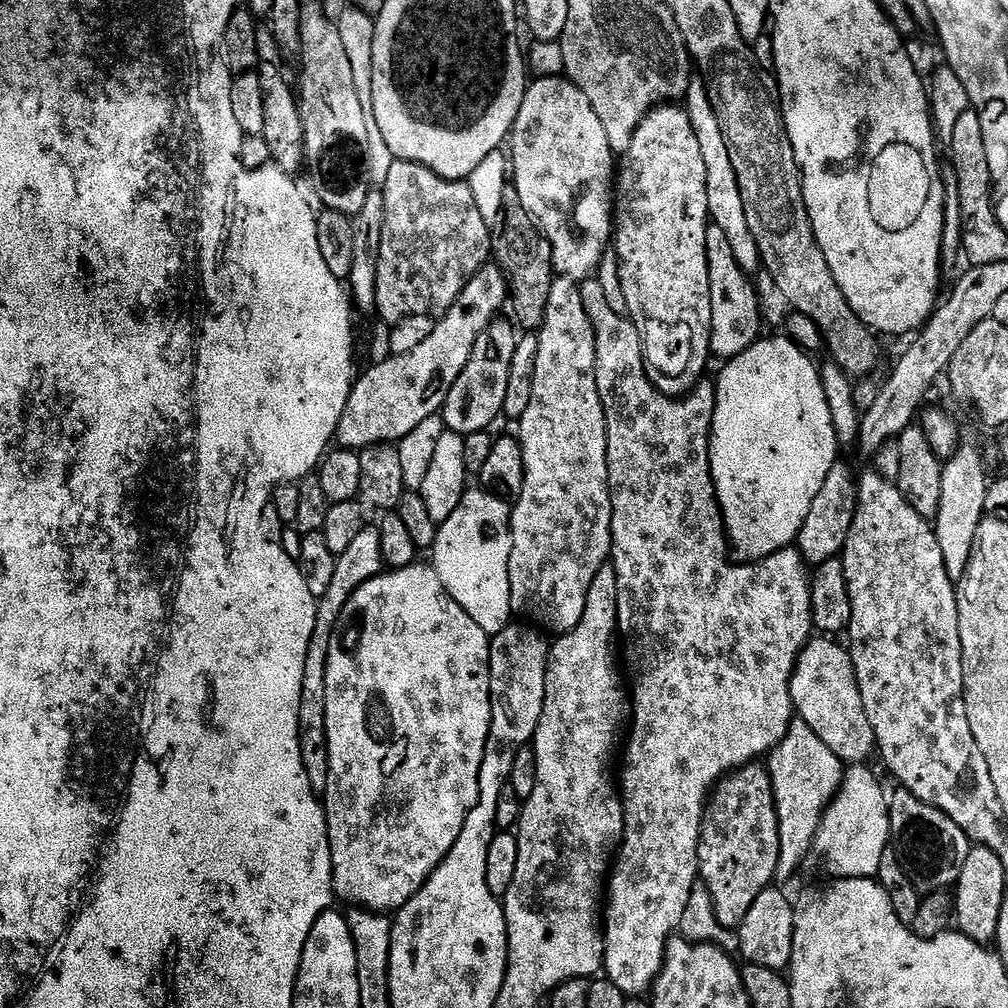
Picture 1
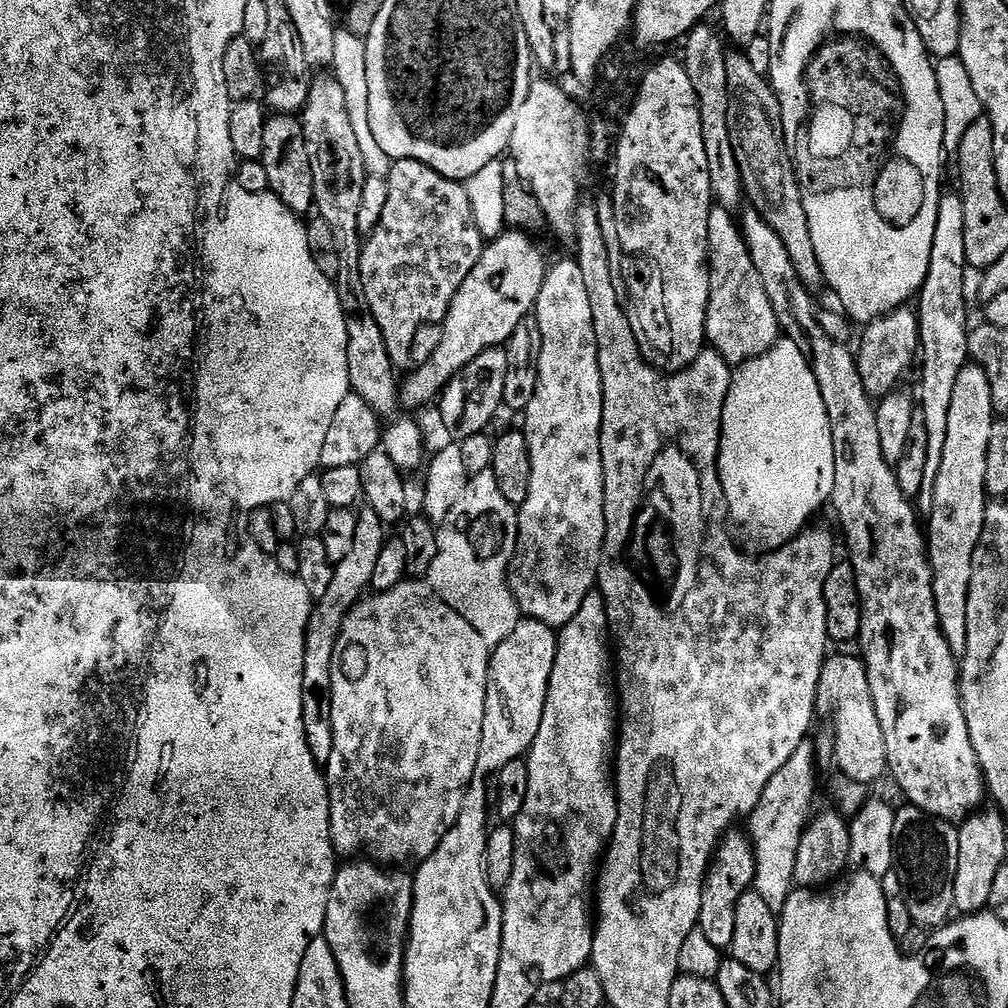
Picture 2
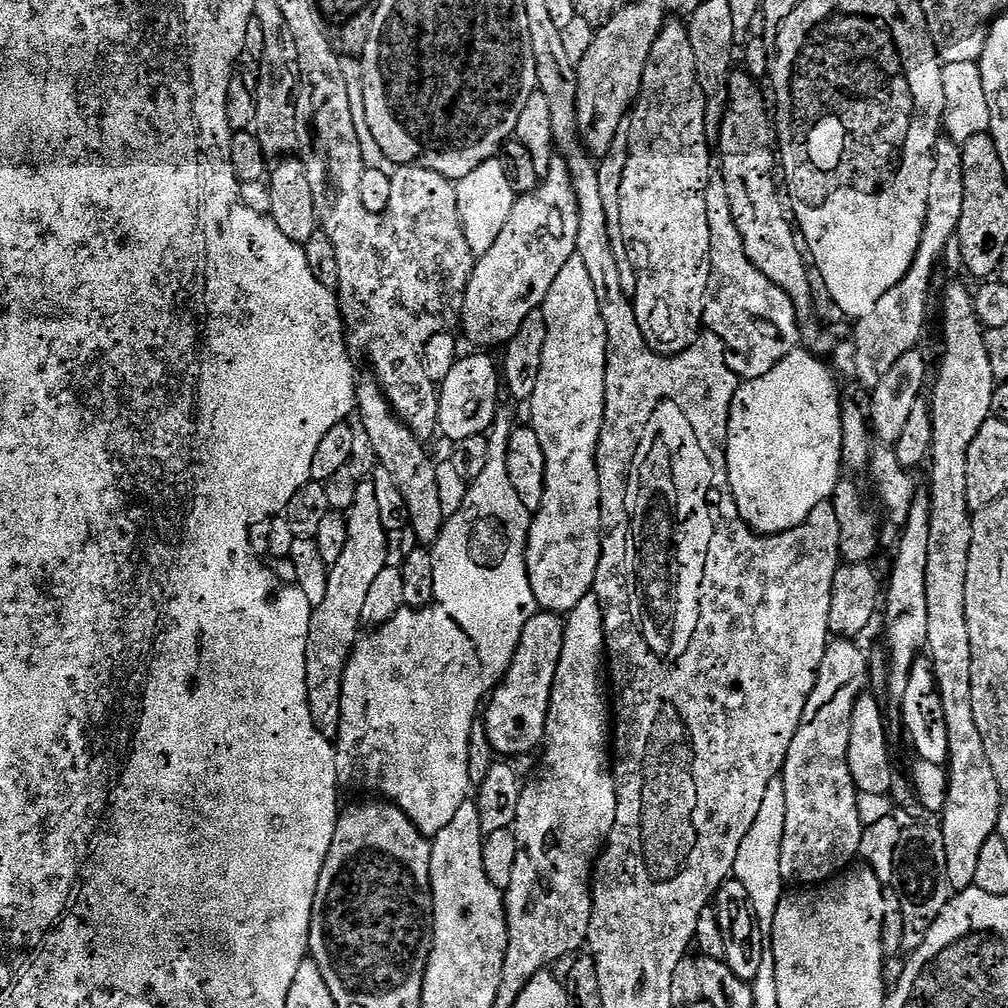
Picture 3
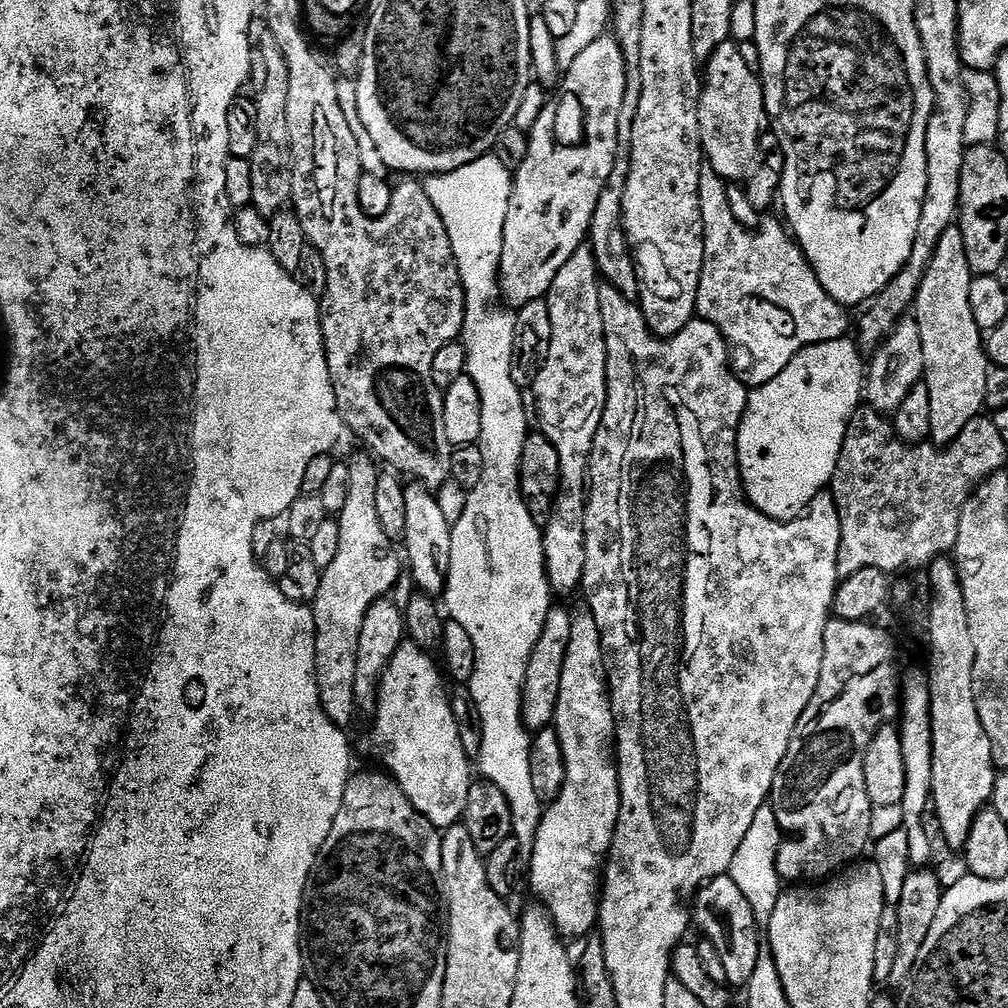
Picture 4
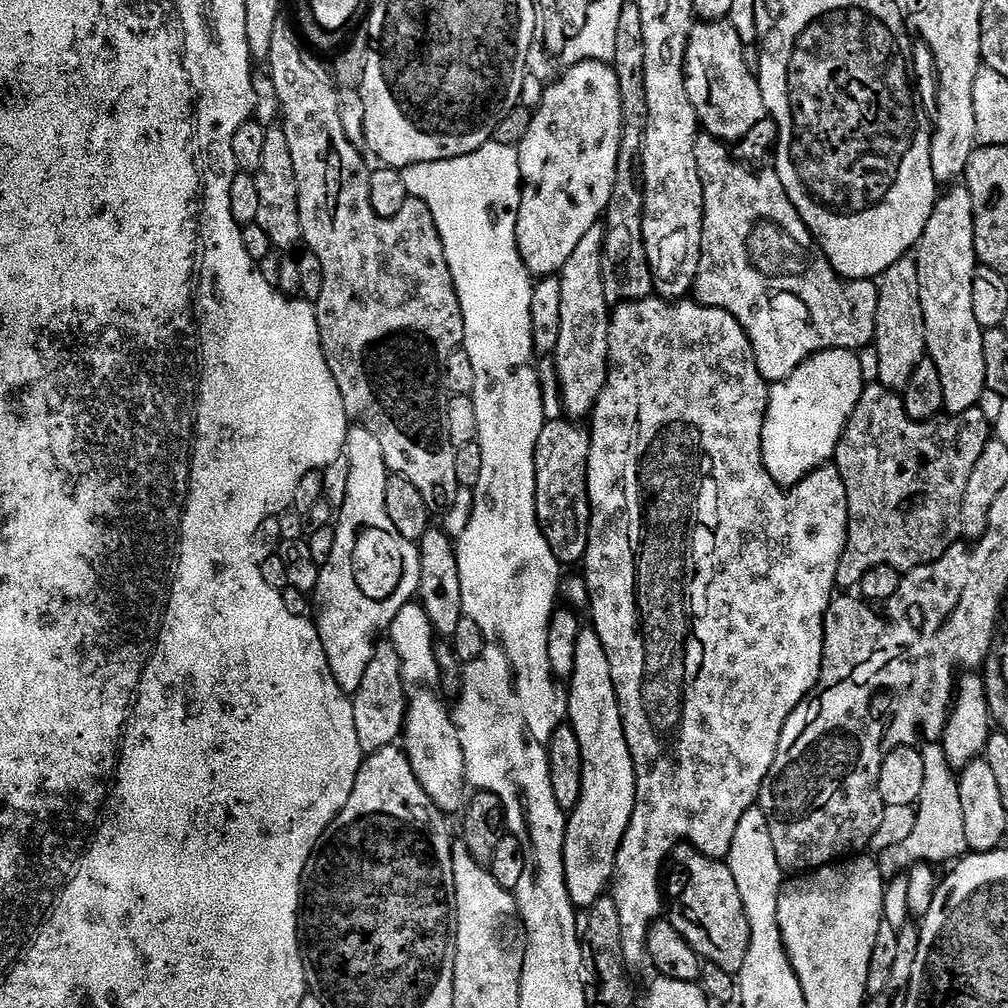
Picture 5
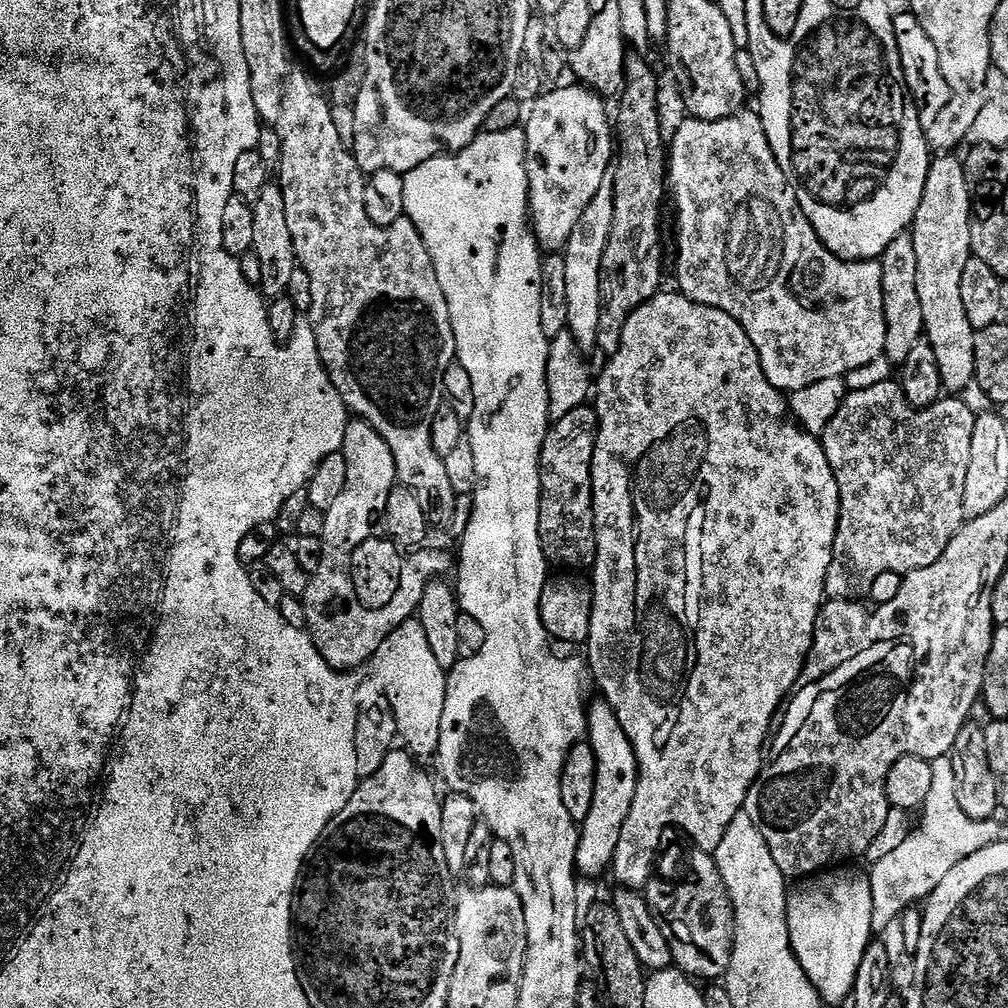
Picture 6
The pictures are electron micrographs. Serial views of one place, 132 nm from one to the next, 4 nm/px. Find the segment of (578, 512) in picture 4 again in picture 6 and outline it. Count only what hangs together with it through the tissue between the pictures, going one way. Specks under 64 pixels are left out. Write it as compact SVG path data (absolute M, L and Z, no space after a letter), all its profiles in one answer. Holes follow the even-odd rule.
M607 179L602 182L598 194L594 194L590 206L582 210L582 218L578 218L578 226L574 226L574 234L570 234L567 244L562 249L566 262L567 331L572 333L574 342L585 354L591 353L590 350L596 348L598 338L600 271L602 254L606 254L606 242L610 238L610 226L614 226L614 190L611 179Z

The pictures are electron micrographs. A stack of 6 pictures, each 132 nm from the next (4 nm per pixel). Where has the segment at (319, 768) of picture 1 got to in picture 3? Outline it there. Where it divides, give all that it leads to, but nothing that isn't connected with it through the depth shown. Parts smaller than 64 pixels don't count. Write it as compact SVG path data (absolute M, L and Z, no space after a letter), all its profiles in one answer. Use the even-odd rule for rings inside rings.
M371 479L360 480L354 506L350 506L346 515L346 550L342 550L342 558L338 558L338 562L330 566L326 598L322 598L322 602L313 607L310 634L306 638L306 690L310 702L310 718L314 718L316 729L331 741L335 741L340 732L344 671L362 632L360 619L362 605L366 603L366 593L369 592L374 578L378 578L378 574L382 574L382 570L390 564L390 534L382 526L378 498L374 494Z

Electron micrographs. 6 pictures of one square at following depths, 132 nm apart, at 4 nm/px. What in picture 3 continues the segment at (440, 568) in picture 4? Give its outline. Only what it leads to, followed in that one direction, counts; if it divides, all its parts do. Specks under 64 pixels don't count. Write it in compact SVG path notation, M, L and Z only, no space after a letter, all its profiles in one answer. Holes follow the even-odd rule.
M374 378L361 379L356 385L356 406L360 424L368 435L368 444L377 456L379 467L390 470L402 498L406 498L410 532L417 536L424 546L435 544L444 529L445 516L442 514L442 501L438 495L437 461L428 457L425 441L419 440L396 416L392 404L386 398L383 388Z

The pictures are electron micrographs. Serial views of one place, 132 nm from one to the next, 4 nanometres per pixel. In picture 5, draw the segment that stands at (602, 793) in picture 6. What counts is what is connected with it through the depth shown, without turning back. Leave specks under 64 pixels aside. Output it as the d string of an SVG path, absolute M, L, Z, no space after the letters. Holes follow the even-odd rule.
M591 626L581 627L578 634L578 646L570 683L572 685L567 685L566 688L568 694L566 720L574 730L580 747L580 797L568 816L568 829L564 835L564 858L568 894L577 909L587 910L609 891L613 883L619 847L622 846L622 838L630 826L636 801L636 767L626 742L620 703L610 674L610 662L606 658L606 650L598 638L596 629Z

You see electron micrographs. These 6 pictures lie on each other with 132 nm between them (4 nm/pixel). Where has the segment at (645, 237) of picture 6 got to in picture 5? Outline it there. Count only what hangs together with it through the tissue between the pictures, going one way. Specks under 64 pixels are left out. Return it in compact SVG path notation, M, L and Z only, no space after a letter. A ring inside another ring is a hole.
M628 2L622 10L618 25L617 50L614 67L620 79L624 103L624 133L616 171L614 194L608 203L604 234L604 289L609 301L646 300L653 295L654 277L644 248L644 194L638 183L638 157L644 143L644 128L648 124L646 90L644 89L644 59L646 46L642 38L640 6Z

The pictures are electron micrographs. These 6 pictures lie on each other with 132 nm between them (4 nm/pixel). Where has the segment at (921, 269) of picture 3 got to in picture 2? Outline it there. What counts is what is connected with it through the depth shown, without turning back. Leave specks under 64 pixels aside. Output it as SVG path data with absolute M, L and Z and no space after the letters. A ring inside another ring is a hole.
M905 306L888 312L882 318L872 321L859 333L860 349L855 349L858 374L862 374L862 386L866 386L866 394L873 401L879 402L891 392L897 391L900 379L908 372L908 367L917 359L920 349L920 332L917 313Z

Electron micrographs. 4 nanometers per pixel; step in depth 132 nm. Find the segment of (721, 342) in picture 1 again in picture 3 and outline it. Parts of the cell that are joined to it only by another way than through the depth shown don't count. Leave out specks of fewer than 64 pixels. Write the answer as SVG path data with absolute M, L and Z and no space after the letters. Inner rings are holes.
M713 199L708 205L708 221L710 222L710 278L708 279L708 289L706 290L706 302L704 303L704 319L703 327L707 331L712 332L718 338L722 338L725 349L729 353L737 352L740 356L748 359L748 364L739 365L738 372L744 380L753 380L754 378L762 378L762 374L770 374L770 370L774 370L774 366L778 366L778 362L782 362L782 358L786 358L786 354L790 354L794 349L801 347L800 325L796 323L796 311L794 310L794 302L790 300L787 294L781 288L776 286L774 282L770 282L770 278L766 278L766 274L762 274L762 270L758 270L754 266L754 262L750 262L750 258L746 258L746 250L742 238L738 234L738 226L732 217L732 211L728 209L727 203L723 199Z

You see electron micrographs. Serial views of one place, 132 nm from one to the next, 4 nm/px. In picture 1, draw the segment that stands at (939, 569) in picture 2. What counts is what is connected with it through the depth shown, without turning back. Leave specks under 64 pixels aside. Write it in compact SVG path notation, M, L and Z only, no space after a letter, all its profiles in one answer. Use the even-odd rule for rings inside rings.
M961 443L956 452L944 464L942 474L942 506L938 506L938 514L934 521L938 546L942 546L942 558L946 562L946 574L950 574L953 582L964 579L966 566L970 562L970 550L974 550L974 534L978 534L978 526L986 515L986 494L990 475L984 469L984 460L980 452L972 444Z

